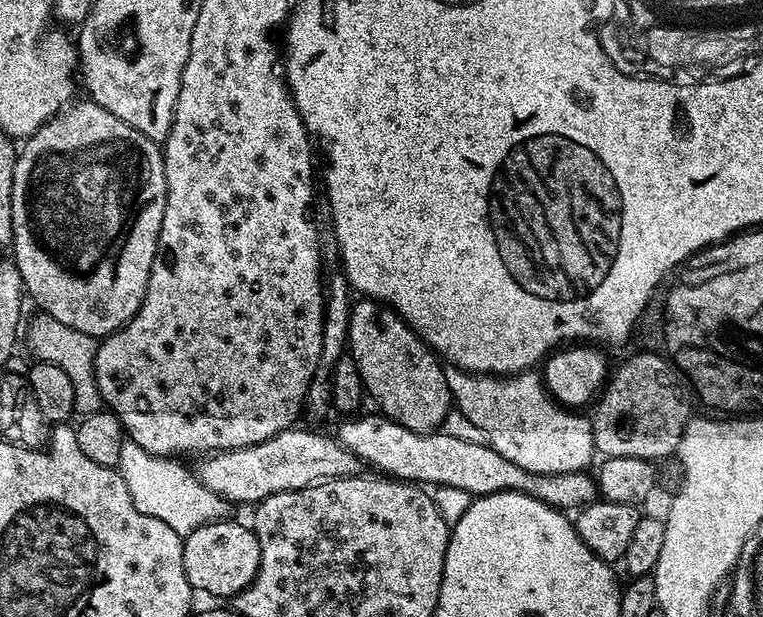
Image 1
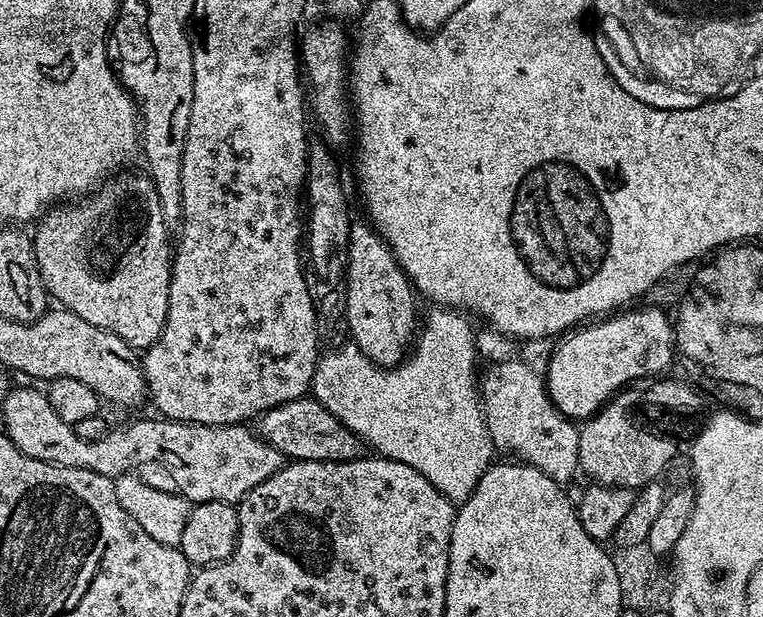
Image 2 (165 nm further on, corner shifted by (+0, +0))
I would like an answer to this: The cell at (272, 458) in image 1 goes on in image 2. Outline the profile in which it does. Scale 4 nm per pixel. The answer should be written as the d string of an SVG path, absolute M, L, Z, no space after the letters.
M20 386L13 387L12 391L8 393L6 399L2 402L4 408L4 424L6 427L6 434L14 442L14 446L18 446L18 450L22 450L22 454L26 454L30 458L38 458L47 464L57 464L58 466L66 466L67 468L81 468L82 470L94 470L103 476L118 477L127 476L133 470L144 470L140 468L157 468L160 472L165 472L168 475L168 480L173 489L179 495L183 496L185 500L192 504L201 504L202 502L226 502L227 504L239 505L240 500L246 494L250 494L250 490L254 490L254 486L258 486L262 482L266 482L266 478L270 478L270 474L274 474L279 468L284 467L286 457L281 452L276 450L274 446L267 444L263 438L255 431L252 432L251 427L244 424L187 424L184 420L166 420L163 418L155 418L156 420L132 420L129 424L124 424L121 428L109 427L103 436L98 437L96 440L87 440L80 438L75 433L73 425L62 422L62 418L58 418L58 414L54 414L54 406L50 406L48 401L47 391L36 388L20 388Z

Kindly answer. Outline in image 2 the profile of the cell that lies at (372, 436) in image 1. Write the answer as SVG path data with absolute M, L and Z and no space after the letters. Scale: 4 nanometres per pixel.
M315 398L291 400L285 404L266 410L259 417L258 434L267 444L274 446L289 461L294 460L354 460L361 455L362 441L355 432L351 432L330 410L326 410Z

